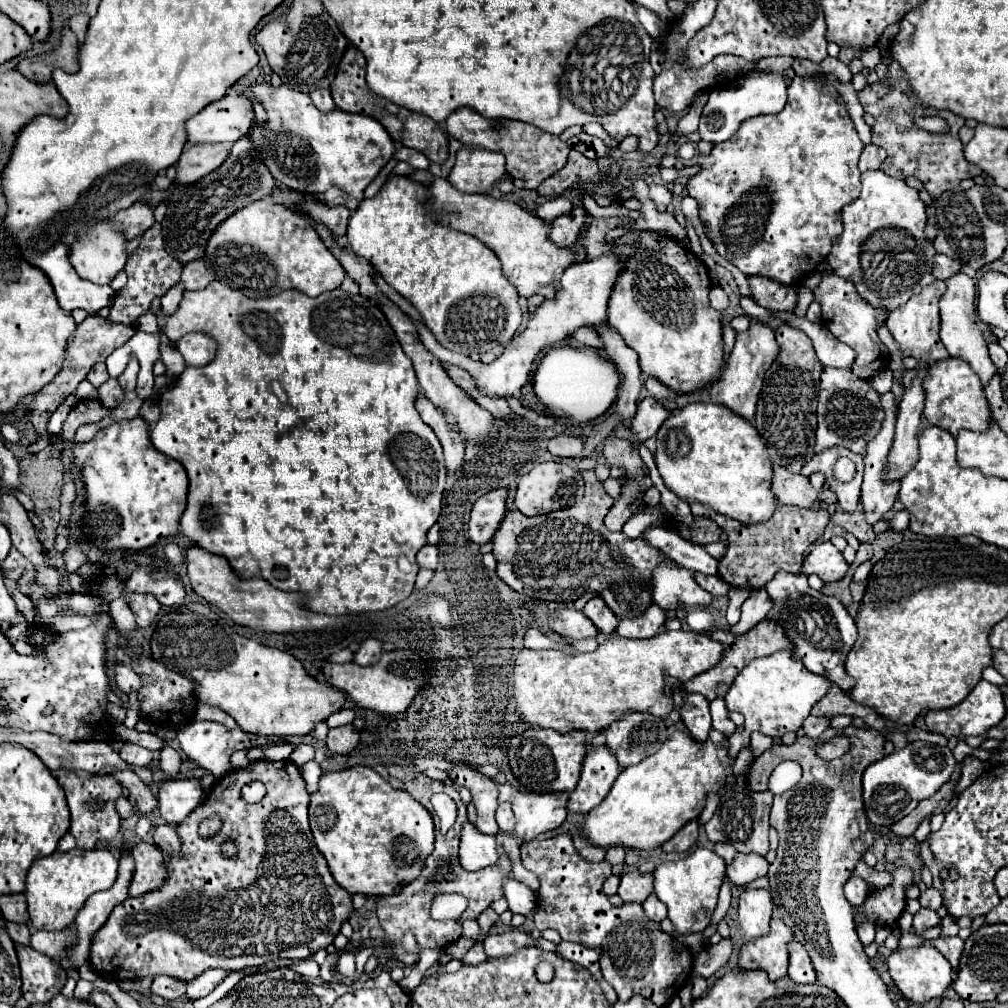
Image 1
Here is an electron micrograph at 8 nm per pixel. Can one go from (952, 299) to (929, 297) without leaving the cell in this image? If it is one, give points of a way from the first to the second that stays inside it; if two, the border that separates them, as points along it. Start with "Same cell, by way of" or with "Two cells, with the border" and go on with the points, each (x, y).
Two cells, with the border (944, 280), (946, 291), (939, 299), (938, 304), (940, 309), (939, 335), (951, 357)

